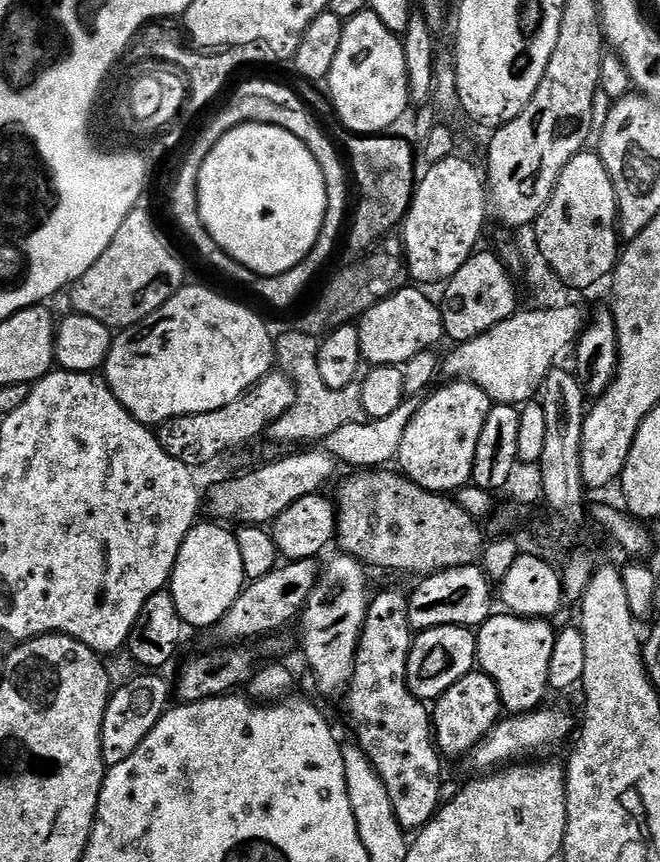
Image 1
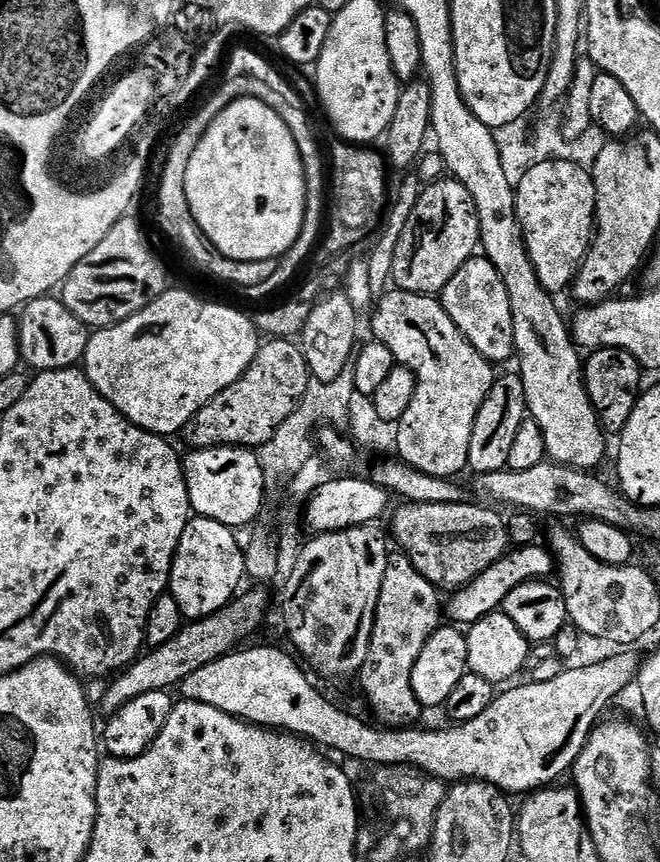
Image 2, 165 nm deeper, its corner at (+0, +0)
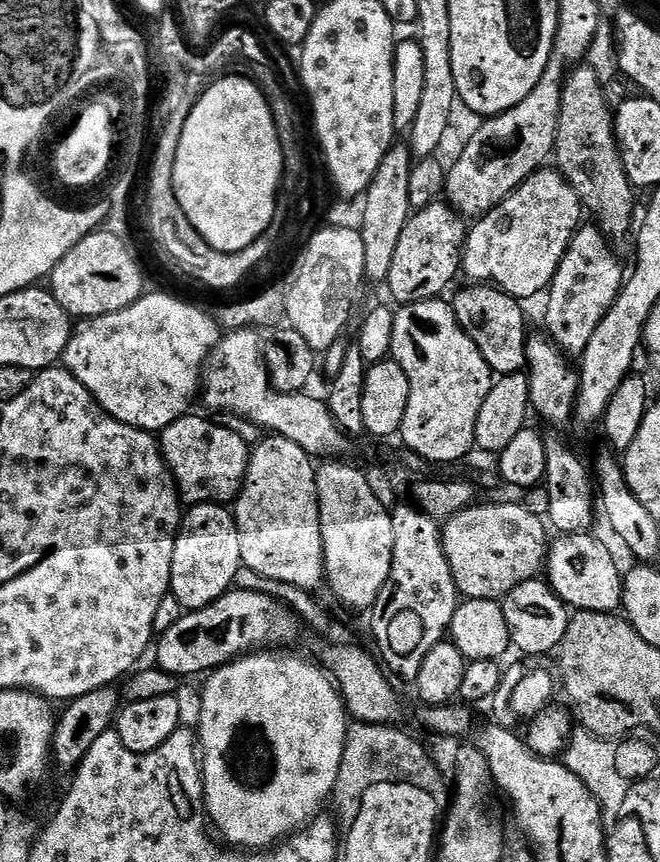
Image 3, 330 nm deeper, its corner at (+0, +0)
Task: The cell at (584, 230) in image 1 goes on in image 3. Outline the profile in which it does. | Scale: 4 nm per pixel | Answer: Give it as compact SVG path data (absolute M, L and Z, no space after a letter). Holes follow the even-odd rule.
M548 166L541 167L519 184L494 210L479 217L476 224L467 229L462 253L462 272L472 282L479 282L500 289L515 300L527 302L531 296L547 293L554 274L570 246L572 236L581 227L582 205L571 182L559 170L551 172Z

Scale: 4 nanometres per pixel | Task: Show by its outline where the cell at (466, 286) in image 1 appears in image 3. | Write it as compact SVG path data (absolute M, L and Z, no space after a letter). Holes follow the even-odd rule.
M477 283L464 288L451 301L460 323L460 329L478 346L482 358L500 376L514 375L525 367L528 359L529 333L524 332L524 312L521 301L515 300L498 288Z

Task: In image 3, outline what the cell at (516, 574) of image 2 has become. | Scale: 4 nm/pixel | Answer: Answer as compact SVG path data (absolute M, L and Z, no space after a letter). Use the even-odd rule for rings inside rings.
M564 534L556 539L548 549L546 580L558 599L572 610L615 613L622 604L622 568L620 572L611 550L592 534Z

